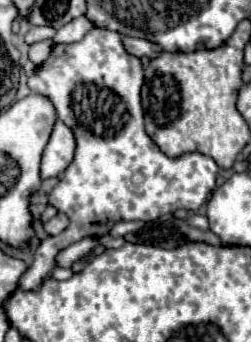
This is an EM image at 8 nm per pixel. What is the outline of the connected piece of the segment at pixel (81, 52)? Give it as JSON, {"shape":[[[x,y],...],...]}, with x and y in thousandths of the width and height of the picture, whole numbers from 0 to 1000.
{"shape":[[[367,82],[319,123],[223,129],[159,205],[143,205],[135,222],[112,228],[112,251],[127,269],[183,281],[215,304],[231,345],[271,374],[287,374],[303,398],[303,456],[239,515],[223,550],[199,561],[199,596],[279,637],[279,661],[247,684],[199,690],[151,719],[135,772],[80,819],[88,848],[143,848],[167,819],[215,789],[223,743],[335,690],[406,690],[438,678],[438,667],[470,643],[598,649],[717,608],[789,620],[797,602],[829,591],[861,544],[861,474],[781,444],[733,450],[717,462],[669,462],[637,444],[606,404],[590,404],[590,392],[574,386],[574,322],[558,292],[558,263],[574,251],[574,199],[550,170],[526,170],[494,146],[478,99],[422,82]]]}

